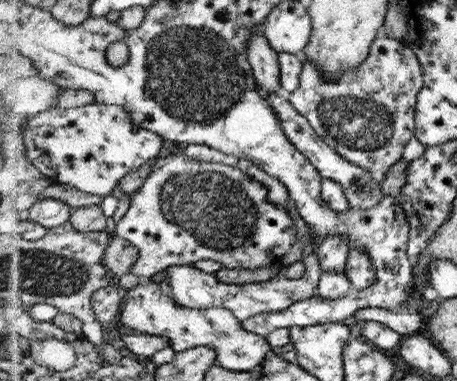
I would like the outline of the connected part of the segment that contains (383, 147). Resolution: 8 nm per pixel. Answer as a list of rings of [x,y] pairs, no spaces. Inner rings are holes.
[[[385,34],[373,42],[369,54],[362,66],[354,70],[346,70],[337,81],[322,78],[318,68],[312,62],[308,62],[305,54],[301,54],[304,64],[304,69],[301,71],[301,84],[288,99],[302,115],[305,115],[324,142],[351,163],[369,170],[375,181],[381,183],[389,170],[402,159],[404,146],[412,140],[412,136],[416,135],[417,97],[425,86],[425,74],[414,51],[404,46],[402,41],[389,38]]]

